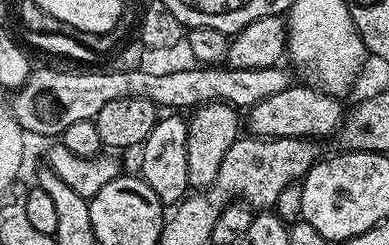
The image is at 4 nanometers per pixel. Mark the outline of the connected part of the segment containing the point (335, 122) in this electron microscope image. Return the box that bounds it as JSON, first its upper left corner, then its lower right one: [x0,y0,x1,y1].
[247,83,343,139]

